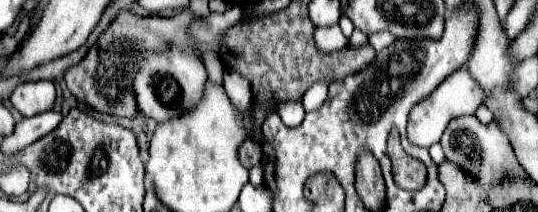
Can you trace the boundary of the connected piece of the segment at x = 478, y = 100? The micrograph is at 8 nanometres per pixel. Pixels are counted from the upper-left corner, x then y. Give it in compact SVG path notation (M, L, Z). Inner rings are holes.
M465 67L457 69L429 97L425 97L421 103L415 103L415 107L411 109L409 121L407 121L409 143L429 149L433 143L439 143L439 139L451 119L455 119L459 115L473 115L475 109L483 103L483 99L485 99L485 93L475 83L475 79L469 75L469 71Z

